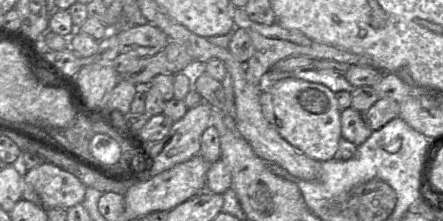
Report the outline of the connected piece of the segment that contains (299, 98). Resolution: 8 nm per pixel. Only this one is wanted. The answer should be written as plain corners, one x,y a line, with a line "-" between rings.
296,78
270,82
263,87
260,105
266,120
295,148
317,161
335,158
341,135
341,111
336,95
320,83

